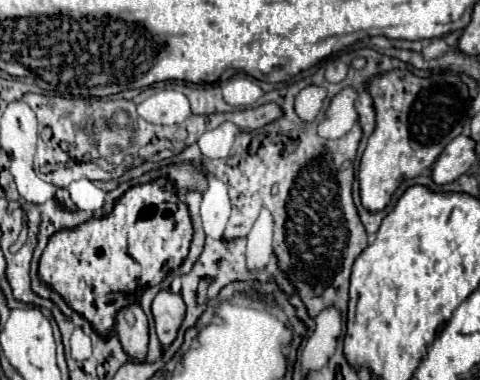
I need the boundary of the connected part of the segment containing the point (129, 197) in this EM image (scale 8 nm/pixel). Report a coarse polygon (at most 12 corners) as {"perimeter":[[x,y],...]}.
{"perimeter":[[172,185],[54,233],[38,277],[106,341],[188,255]]}

